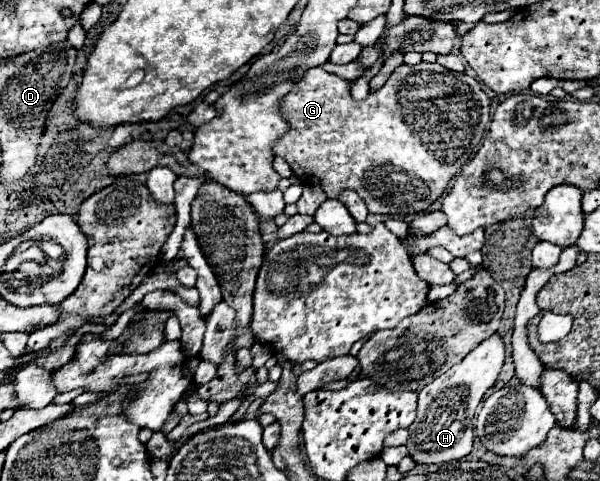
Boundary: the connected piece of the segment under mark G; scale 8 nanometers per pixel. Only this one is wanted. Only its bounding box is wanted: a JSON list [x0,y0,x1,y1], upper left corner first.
[273,62,491,214]

